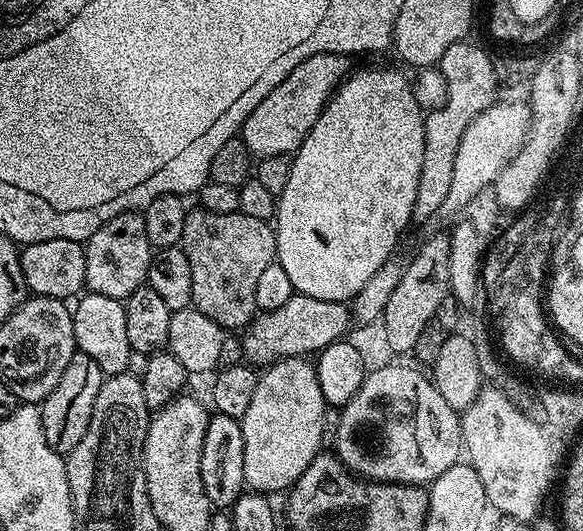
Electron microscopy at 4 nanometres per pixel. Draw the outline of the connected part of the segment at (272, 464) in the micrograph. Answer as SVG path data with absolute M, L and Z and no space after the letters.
M282 357L260 375L252 403L242 415L244 476L249 489L263 494L285 491L321 451L326 403L313 365L303 357Z

